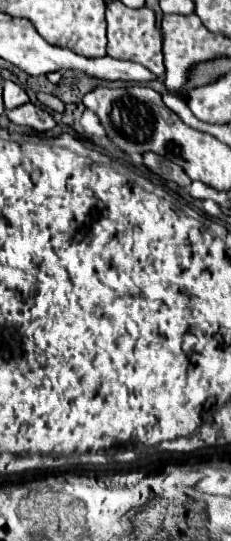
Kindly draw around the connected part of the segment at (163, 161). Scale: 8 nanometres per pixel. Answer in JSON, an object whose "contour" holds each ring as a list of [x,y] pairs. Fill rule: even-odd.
{"contour":[[[146,152],[144,154],[144,166],[148,166],[154,174],[162,176],[164,180],[176,182],[182,188],[188,188],[192,184],[192,180],[186,176],[186,172],[178,164],[170,162],[168,158],[164,158],[164,156],[156,154],[156,152]]]}

